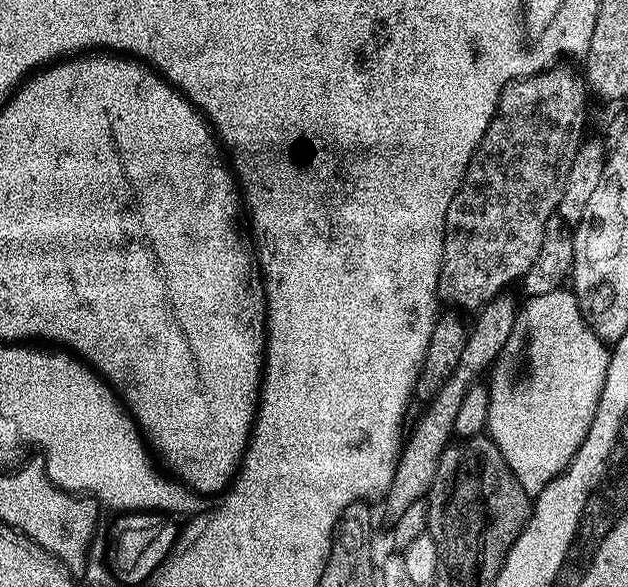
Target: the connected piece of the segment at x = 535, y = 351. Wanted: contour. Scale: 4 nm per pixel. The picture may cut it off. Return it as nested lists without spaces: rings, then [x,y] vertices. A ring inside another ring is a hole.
[[[567,287],[554,290],[550,294],[529,296],[523,302],[525,304],[519,309],[512,337],[506,342],[503,355],[509,356],[513,366],[518,368],[523,364],[524,351],[528,348],[528,380],[516,389],[518,384],[512,380],[510,369],[500,368],[501,366],[491,369],[490,418],[486,432],[499,446],[502,458],[506,458],[522,490],[526,490],[526,494],[534,498],[553,478],[567,468],[568,462],[582,446],[590,430],[590,422],[594,422],[598,402],[602,398],[600,385],[606,382],[610,348],[588,323],[575,292]]]

